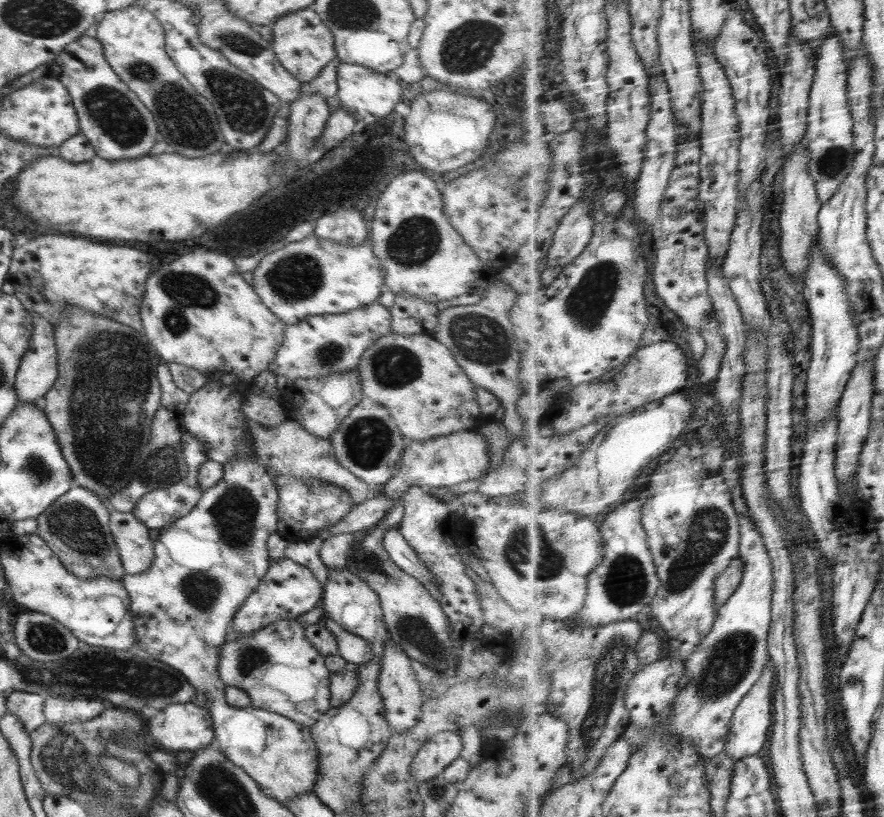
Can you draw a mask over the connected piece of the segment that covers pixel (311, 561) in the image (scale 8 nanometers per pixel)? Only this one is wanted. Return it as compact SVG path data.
M319 537L311 540L298 540L298 542L287 543L287 547L284 549L286 558L309 568L322 586L327 582L329 573L323 560L320 560L320 556L318 556L318 550L321 549L323 542L324 540Z

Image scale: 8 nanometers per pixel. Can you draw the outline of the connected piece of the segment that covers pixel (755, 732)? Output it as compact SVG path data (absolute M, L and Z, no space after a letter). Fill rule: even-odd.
M773 660L765 668L762 678L754 685L749 695L741 702L738 707L737 714L733 718L731 731L727 735L727 745L725 752L730 757L742 760L744 758L758 755L760 750L766 746L770 732L775 724L775 690L777 682L777 666L773 664Z

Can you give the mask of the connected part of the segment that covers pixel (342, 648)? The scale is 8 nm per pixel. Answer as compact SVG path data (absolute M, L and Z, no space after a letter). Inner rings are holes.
M332 619L324 620L325 627L334 635L337 642L337 654L347 663L363 665L371 661L374 656L368 640L351 632L346 632L341 624L335 623Z

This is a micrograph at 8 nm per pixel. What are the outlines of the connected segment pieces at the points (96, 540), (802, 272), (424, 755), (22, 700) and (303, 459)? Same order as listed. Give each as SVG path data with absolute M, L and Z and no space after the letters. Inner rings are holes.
M74 485L36 518L36 535L44 540L61 560L68 572L76 576L109 576L122 578L125 575L120 555L110 532L109 510L102 506L98 496L82 486Z
M803 140L791 156L786 157L784 169L784 203L780 215L782 222L782 258L785 261L786 270L795 278L797 286L806 294L807 274L810 269L811 248L819 238L821 224L819 215L824 203L821 201L817 189L817 181L814 180L810 165L812 164L812 149L808 142Z
M458 731L439 732L418 749L410 769L411 781L416 784L437 778L459 757L462 740Z
M11 691L6 694L7 713L17 716L22 721L26 732L30 733L46 723L43 710L47 697L33 692Z
M249 421L247 426L251 432L255 454L257 454L260 465L270 466L270 469L274 469L276 473L292 475L302 481L316 479L336 485L348 492L348 495L352 497L354 507L362 504L370 496L366 482L362 482L352 472L340 465L335 457L330 438L320 438L315 434L310 434L301 424L298 424L298 421L281 422L276 426L262 426L257 422Z

